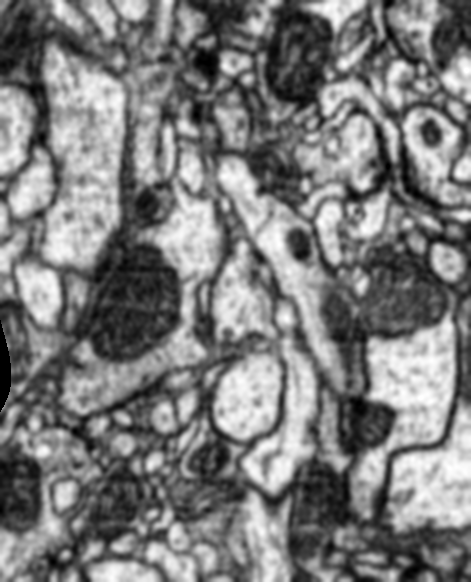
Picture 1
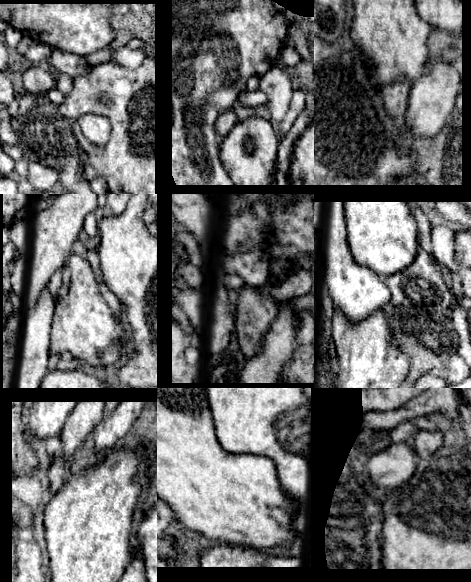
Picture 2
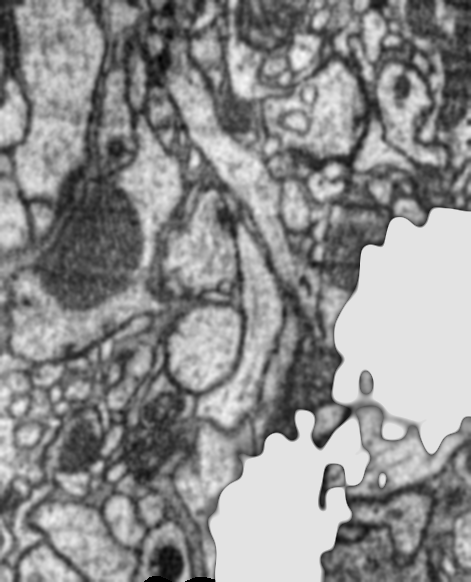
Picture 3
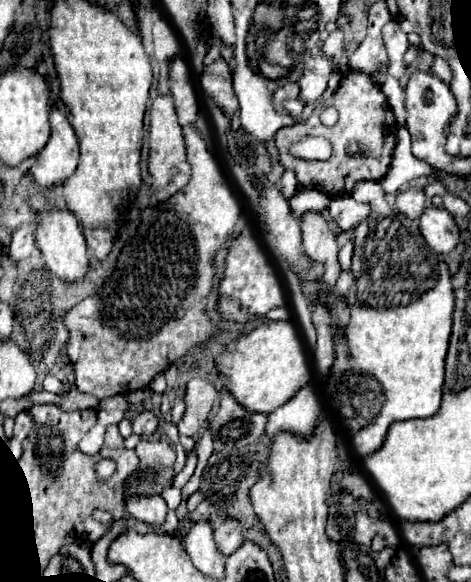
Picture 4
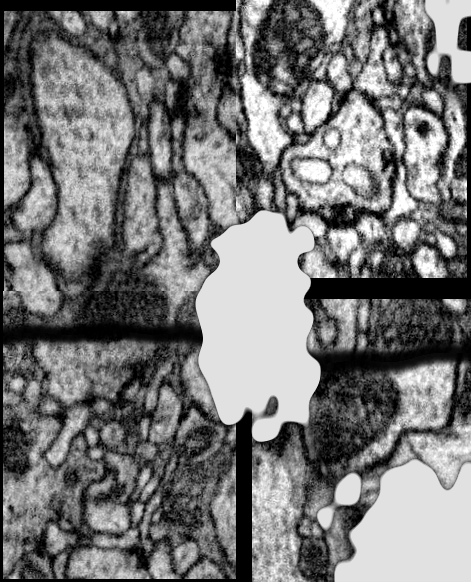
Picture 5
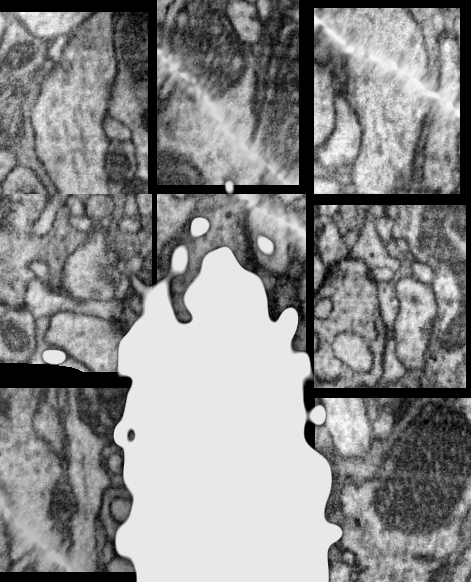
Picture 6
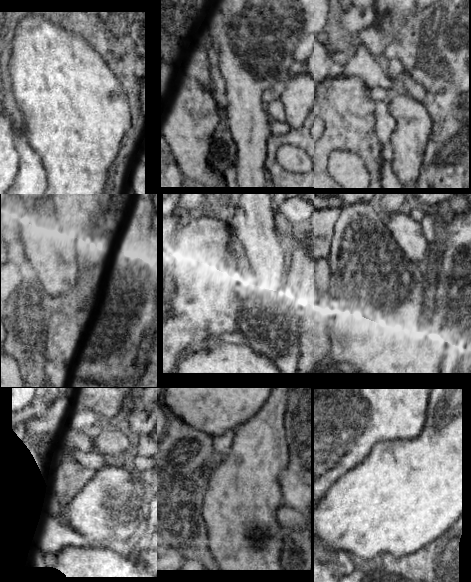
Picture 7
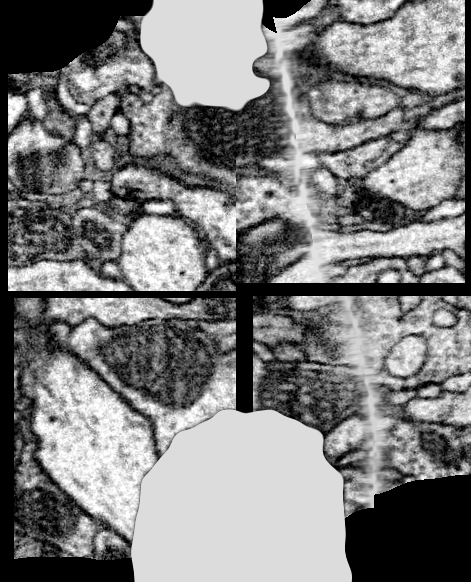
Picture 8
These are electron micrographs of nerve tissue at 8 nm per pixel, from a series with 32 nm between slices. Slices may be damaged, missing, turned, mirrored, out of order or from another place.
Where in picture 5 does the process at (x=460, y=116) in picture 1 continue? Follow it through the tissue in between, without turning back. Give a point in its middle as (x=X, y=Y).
(x=433, y=100)

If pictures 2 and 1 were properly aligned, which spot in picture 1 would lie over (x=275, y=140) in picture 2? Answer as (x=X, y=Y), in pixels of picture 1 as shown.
(x=401, y=127)

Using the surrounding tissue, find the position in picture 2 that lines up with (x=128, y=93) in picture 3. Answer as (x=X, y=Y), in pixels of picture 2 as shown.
(x=17, y=567)

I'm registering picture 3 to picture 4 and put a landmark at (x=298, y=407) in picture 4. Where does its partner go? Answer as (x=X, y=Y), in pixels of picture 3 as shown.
(x=221, y=392)

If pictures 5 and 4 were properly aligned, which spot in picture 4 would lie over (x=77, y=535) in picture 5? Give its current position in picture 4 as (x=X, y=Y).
(x=114, y=523)

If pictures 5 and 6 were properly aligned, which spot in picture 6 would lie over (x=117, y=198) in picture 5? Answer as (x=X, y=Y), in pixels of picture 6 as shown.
(x=422, y=138)

